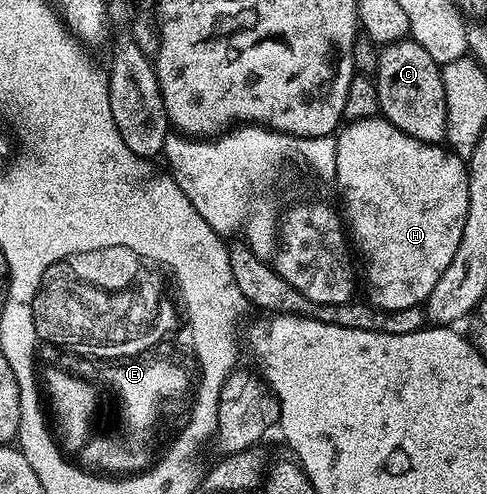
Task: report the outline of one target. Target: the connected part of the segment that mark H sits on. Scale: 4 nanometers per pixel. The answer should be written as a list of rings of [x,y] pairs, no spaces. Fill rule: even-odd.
[[[376,115],[374,117],[363,118],[360,121],[348,121],[338,130],[335,137],[335,146],[337,147],[337,167],[335,168],[335,179],[333,182],[333,188],[339,192],[339,205],[341,210],[342,222],[345,226],[346,236],[349,238],[350,244],[353,246],[354,252],[359,252],[359,257],[363,260],[363,273],[361,269],[361,277],[367,280],[367,296],[366,300],[377,310],[383,310],[385,312],[401,311],[402,308],[413,307],[414,305],[423,305],[426,302],[427,296],[433,291],[433,287],[437,287],[437,279],[441,279],[441,271],[445,271],[445,267],[449,267],[449,262],[453,259],[453,254],[457,252],[457,243],[461,243],[461,231],[465,231],[465,219],[469,215],[469,165],[464,158],[452,153],[450,148],[444,147],[442,144],[430,145],[425,143],[421,139],[413,139],[409,135],[405,135],[405,131],[401,131],[397,127],[393,127],[393,123],[389,123],[386,117],[382,115]]]

